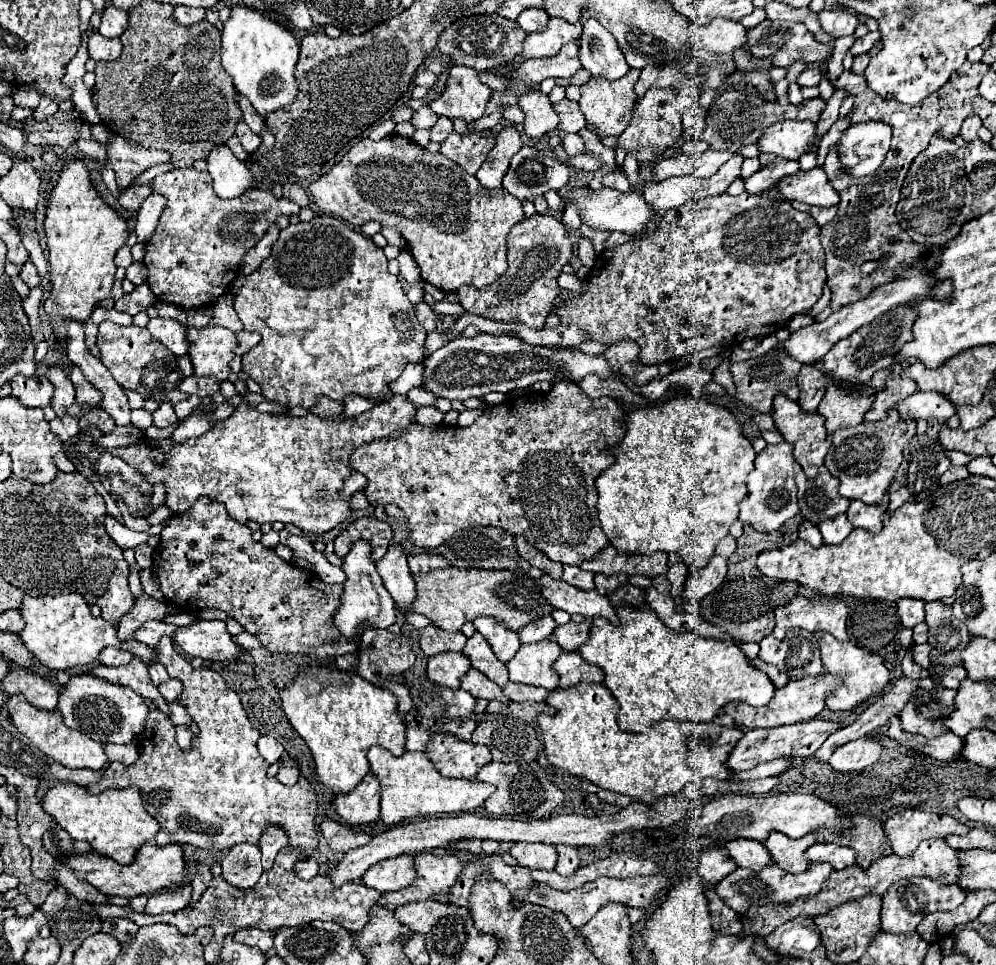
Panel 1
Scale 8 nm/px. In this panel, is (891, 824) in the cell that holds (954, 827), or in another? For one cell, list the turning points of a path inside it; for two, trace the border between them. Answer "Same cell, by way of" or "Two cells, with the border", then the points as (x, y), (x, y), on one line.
Same cell, by way of (924, 833)

